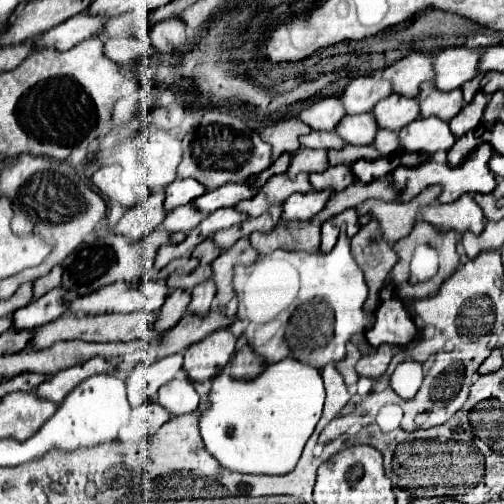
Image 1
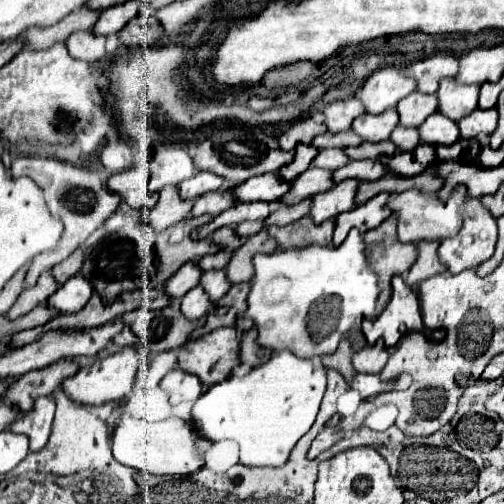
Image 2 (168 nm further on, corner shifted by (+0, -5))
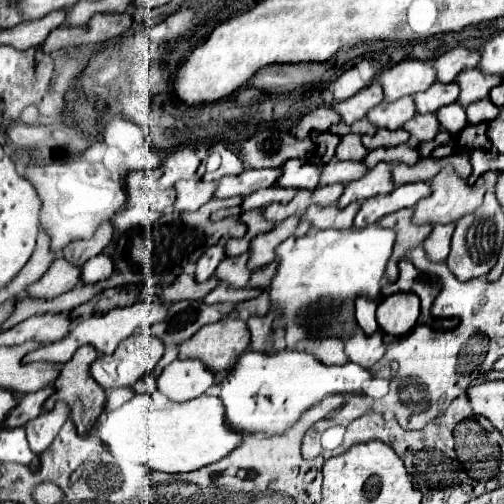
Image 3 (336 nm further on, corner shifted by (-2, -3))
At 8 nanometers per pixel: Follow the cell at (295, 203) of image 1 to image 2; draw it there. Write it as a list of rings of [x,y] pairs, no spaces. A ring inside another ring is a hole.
[[[343,180],[339,184],[335,184],[333,188],[329,188],[327,192],[315,194],[311,198],[311,210],[309,216],[313,218],[313,222],[321,224],[329,218],[335,218],[341,212],[353,210],[355,206],[355,190],[357,190],[357,180]]]

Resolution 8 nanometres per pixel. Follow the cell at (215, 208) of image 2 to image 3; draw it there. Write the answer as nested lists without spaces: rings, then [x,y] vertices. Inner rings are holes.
[[[259,168],[245,170],[237,176],[227,176],[219,182],[215,198],[233,198],[233,196],[249,196],[261,188],[269,188],[279,178],[279,168]]]

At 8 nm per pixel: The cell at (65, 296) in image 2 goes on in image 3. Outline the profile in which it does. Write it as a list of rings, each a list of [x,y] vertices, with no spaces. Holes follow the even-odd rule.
[[[99,254],[95,258],[91,258],[89,262],[83,264],[83,272],[81,272],[81,282],[83,284],[93,284],[99,280],[107,280],[113,274],[113,260],[109,254]]]

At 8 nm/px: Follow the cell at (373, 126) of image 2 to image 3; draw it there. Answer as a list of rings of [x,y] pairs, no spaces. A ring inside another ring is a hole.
[[[407,96],[407,98],[395,100],[395,102],[385,102],[383,100],[375,108],[371,108],[367,118],[371,122],[375,122],[379,128],[397,130],[415,114],[417,114],[415,112],[415,100],[413,100],[413,96]]]

